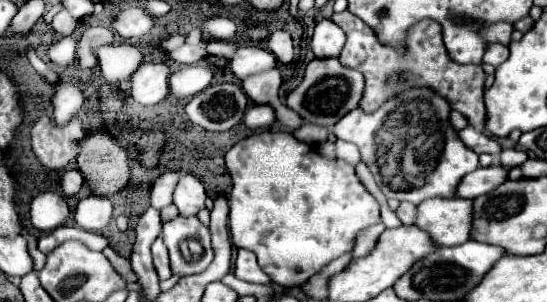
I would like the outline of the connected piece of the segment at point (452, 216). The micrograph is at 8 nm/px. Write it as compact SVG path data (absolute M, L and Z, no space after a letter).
M427 199L417 205L417 227L423 227L435 247L453 247L469 241L471 201L469 199Z

